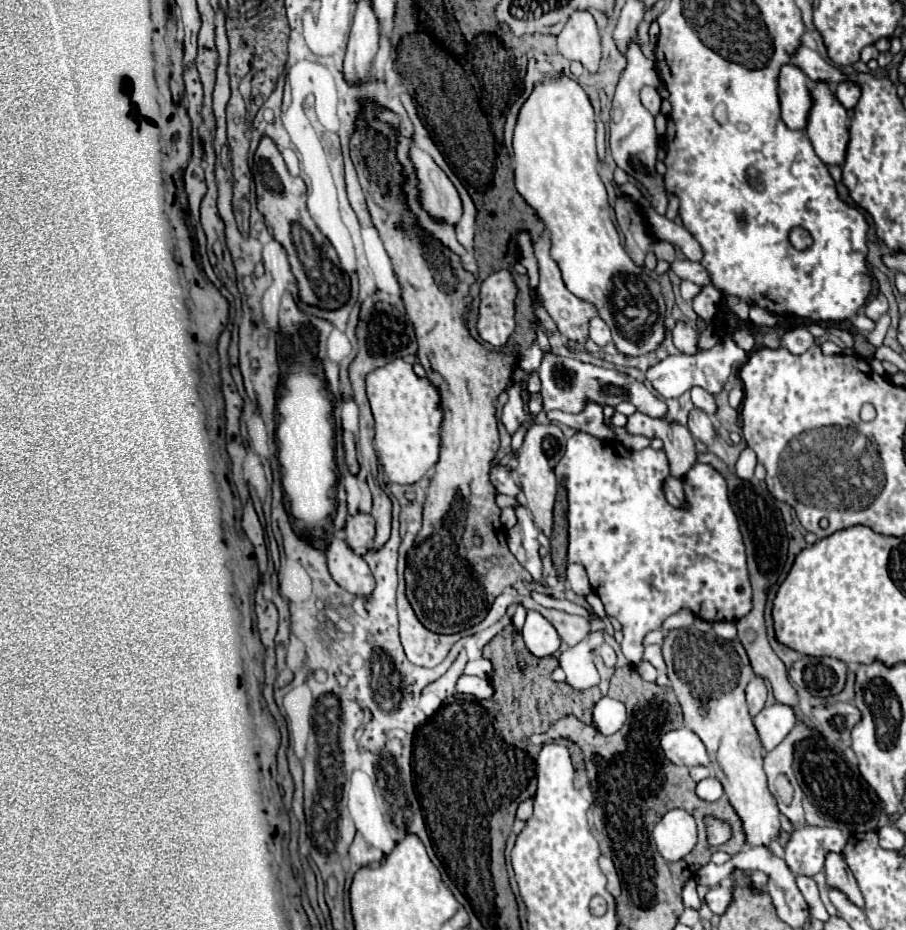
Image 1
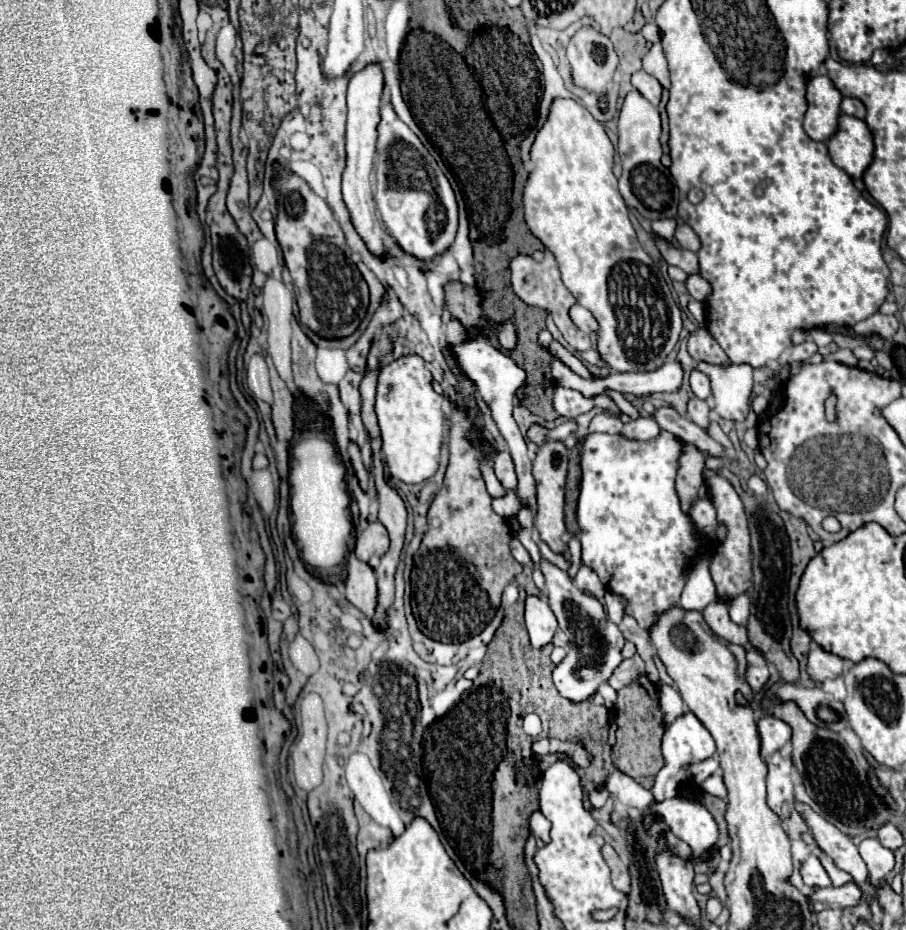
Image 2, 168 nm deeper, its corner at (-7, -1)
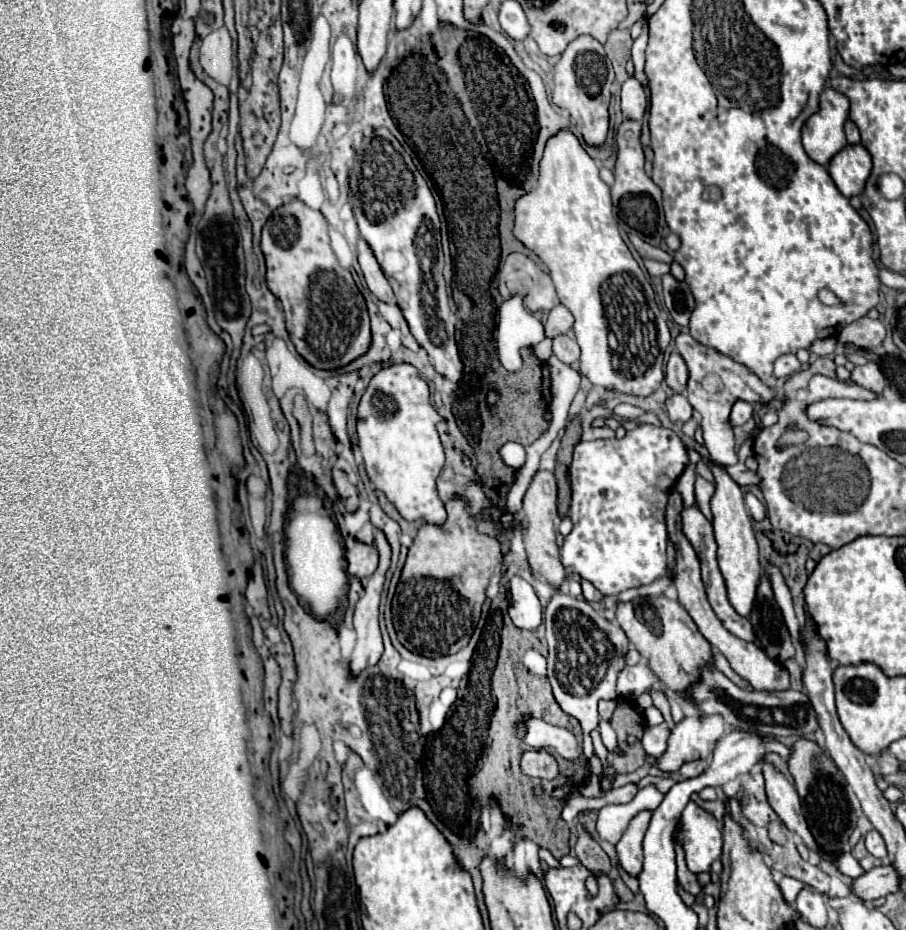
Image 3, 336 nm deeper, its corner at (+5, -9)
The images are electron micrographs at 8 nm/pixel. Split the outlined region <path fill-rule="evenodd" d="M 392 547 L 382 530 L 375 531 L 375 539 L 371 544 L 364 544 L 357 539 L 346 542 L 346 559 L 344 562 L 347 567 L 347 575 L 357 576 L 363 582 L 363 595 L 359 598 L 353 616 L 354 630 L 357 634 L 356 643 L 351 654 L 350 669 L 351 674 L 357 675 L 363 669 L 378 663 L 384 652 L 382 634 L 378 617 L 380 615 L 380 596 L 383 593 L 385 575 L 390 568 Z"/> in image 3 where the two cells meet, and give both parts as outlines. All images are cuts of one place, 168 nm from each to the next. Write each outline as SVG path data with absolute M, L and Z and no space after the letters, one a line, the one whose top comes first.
M379 529L375 531L373 543L376 545L376 549L379 552L379 563L374 573L362 580L364 592L359 598L354 610L353 623L357 639L351 654L352 660L350 662L351 674L353 675L357 675L358 673L361 673L363 669L377 664L378 660L382 657L382 652L384 652L384 643L382 643L383 638L380 633L381 629L378 617L380 615L380 596L383 593L382 590L384 588L385 575L391 564L392 547L390 546L386 535L384 535L384 532Z
M357 539L346 542L347 575L357 576L363 580L372 575L378 567L379 552L374 543L364 544Z

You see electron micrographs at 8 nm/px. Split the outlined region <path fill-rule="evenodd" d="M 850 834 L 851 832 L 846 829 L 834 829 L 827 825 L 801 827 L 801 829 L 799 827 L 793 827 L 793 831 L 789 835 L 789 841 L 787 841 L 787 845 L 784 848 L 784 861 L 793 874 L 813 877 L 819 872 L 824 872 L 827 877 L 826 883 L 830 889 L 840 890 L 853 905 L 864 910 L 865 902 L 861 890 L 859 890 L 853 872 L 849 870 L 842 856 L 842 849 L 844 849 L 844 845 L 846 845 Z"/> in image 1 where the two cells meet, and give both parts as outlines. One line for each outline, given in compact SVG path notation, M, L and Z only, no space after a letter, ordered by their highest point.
M793 827L785 845L785 864L793 874L813 877L824 872L826 854L840 853L851 832L833 827Z
M826 854L824 874L826 874L826 883L829 885L830 889L840 890L841 893L844 893L847 896L853 905L864 910L865 902L861 890L859 890L853 872L849 870L842 854Z

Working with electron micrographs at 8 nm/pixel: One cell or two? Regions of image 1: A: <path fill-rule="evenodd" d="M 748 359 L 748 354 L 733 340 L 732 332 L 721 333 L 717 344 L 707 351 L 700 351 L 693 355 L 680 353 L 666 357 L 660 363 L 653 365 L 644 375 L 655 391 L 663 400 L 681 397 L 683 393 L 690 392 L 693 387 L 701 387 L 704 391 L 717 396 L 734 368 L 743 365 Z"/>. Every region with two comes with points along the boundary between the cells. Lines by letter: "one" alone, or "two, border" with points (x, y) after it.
A: one

